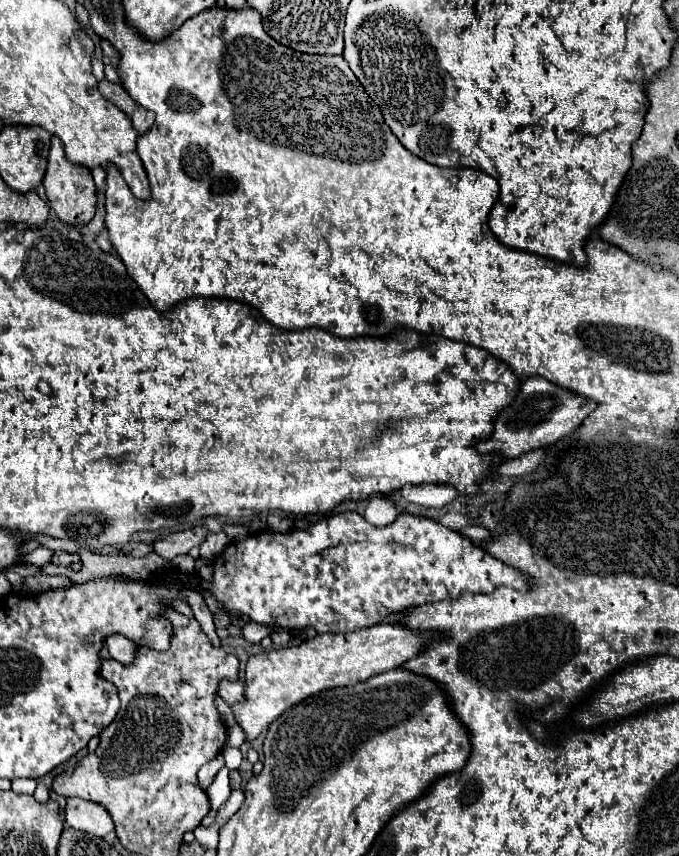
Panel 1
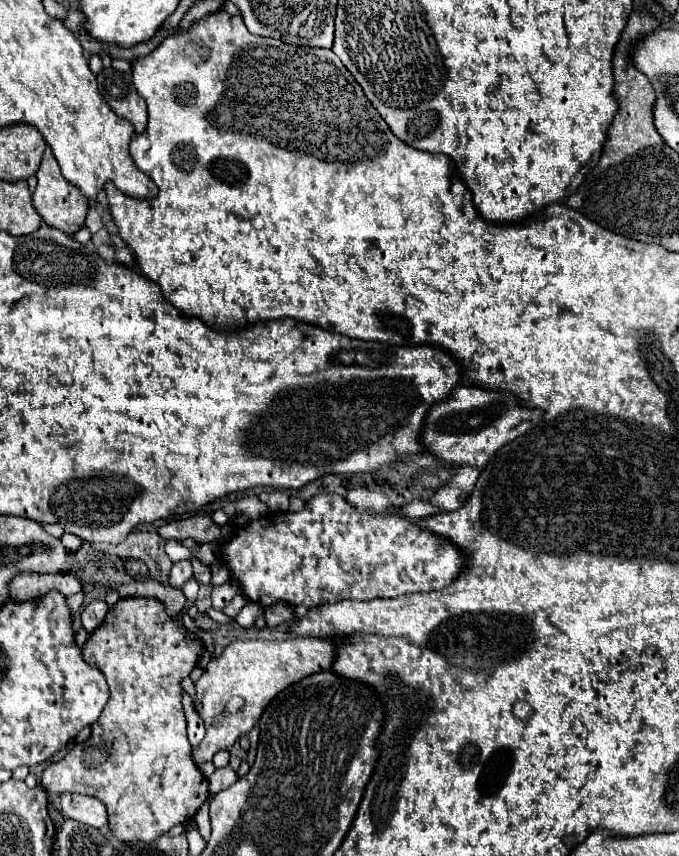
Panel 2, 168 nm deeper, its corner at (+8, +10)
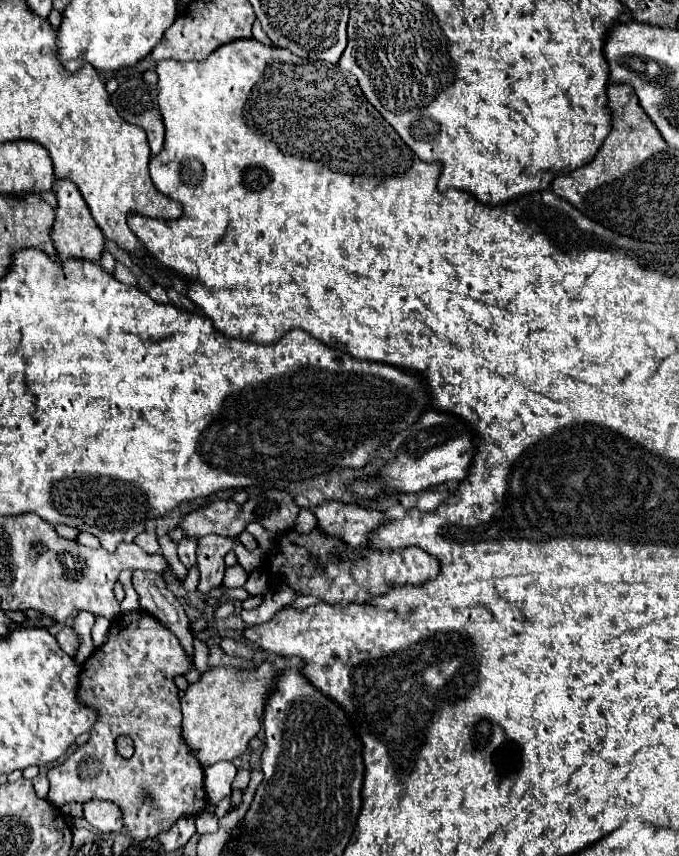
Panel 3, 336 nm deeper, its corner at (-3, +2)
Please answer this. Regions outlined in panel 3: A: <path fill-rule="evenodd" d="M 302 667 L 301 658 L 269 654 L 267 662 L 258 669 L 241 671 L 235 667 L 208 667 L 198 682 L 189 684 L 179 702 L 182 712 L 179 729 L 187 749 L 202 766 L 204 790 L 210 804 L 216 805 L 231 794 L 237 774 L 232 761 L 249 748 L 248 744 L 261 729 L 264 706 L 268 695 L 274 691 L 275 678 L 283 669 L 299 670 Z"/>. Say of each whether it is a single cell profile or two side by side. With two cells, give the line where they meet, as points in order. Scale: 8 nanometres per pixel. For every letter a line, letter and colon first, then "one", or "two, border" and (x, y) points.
A: two, border (231, 761), (216, 761), (203, 769)

